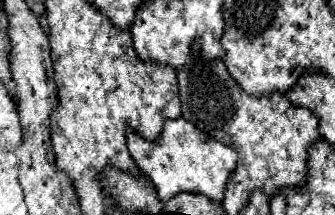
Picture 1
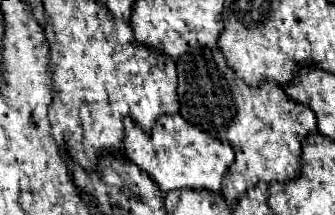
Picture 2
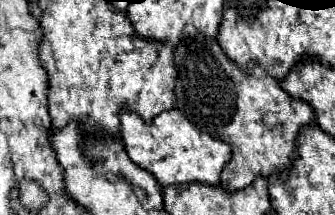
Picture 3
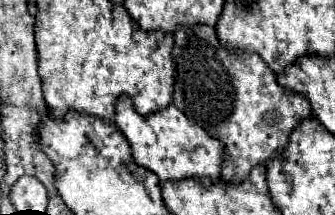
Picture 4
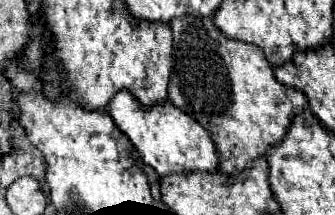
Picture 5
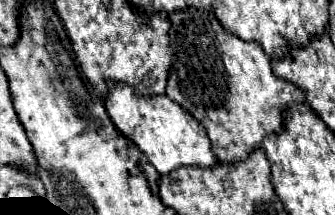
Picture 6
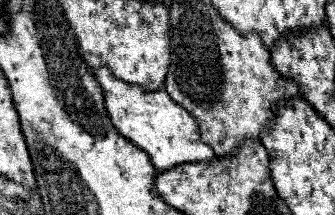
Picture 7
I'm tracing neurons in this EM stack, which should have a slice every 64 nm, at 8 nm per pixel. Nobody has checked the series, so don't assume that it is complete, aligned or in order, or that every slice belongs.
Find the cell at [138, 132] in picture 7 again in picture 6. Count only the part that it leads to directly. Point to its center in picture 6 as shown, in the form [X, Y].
[172, 139]

